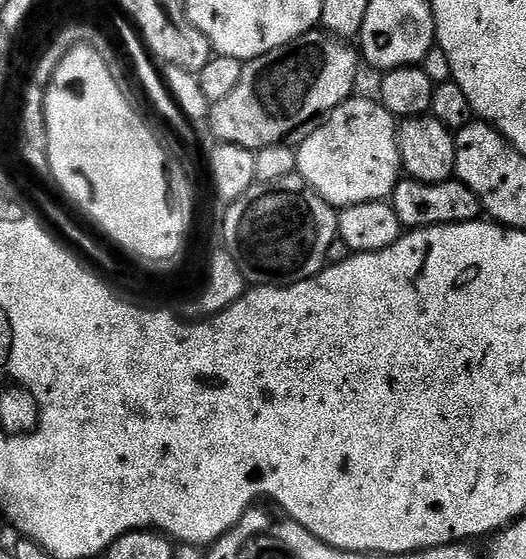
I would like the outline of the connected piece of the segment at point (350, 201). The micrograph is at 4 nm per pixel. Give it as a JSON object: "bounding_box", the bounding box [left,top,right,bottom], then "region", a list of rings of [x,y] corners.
{"bounding_box":[296,94,402,210],"region":[[[361,94],[342,102],[326,119],[316,125],[305,140],[299,141],[296,148],[296,172],[316,193],[333,208],[343,210],[358,206],[362,202],[387,201],[402,179],[400,147],[396,141],[397,117],[391,116],[379,99],[367,100]]]}

